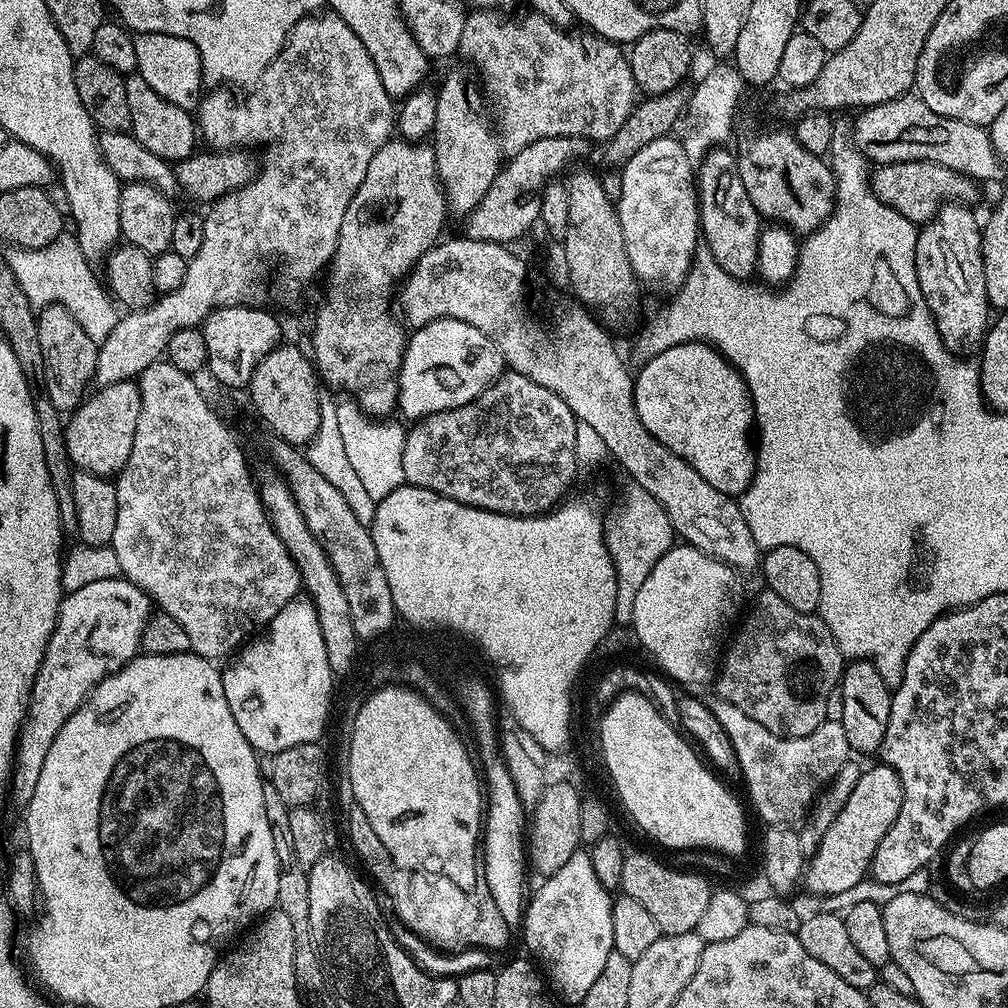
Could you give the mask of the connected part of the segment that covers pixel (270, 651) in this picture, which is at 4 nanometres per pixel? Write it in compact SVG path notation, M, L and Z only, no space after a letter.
M311 599L286 602L286 606L278 610L276 619L271 620L251 643L241 647L232 662L228 669L223 669L222 690L226 690L226 703L230 706L230 714L234 714L234 722L238 722L238 730L246 734L257 753L275 754L290 746L315 744L321 739L328 720L328 707L332 704L334 677L326 658L322 626L318 626L318 610L314 610Z

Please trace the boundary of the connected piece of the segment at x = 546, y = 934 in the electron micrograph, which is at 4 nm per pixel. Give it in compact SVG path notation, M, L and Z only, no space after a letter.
M577 850L562 870L543 883L533 896L531 893L523 913L524 944L533 952L531 955L546 975L547 983L560 991L562 999L576 1006L586 998L598 972L605 968L606 958L614 951L614 896L598 882L598 874L594 874L594 866L584 850Z

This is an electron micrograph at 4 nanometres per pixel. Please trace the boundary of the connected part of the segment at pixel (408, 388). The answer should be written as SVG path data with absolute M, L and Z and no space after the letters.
M435 320L424 328L415 329L407 337L404 345L404 361L400 367L400 399L399 411L415 422L428 416L431 412L445 412L458 406L466 406L477 400L490 385L502 374L500 352L465 320Z

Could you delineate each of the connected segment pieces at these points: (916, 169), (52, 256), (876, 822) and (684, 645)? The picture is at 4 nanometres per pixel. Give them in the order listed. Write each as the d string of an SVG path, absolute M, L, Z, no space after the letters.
M907 160L897 164L881 164L871 173L870 187L872 193L886 204L898 210L902 218L906 218L917 226L923 226L936 217L936 211L945 202L959 202L971 205L976 196L977 181L970 176L950 170L941 164L929 160Z
M62 234L41 248L12 248L9 253L6 259L10 270L14 270L14 278L18 278L18 286L22 286L33 308L43 310L51 304L63 304L64 309L74 314L78 326L90 334L97 346L110 338L110 330L114 330L121 313L109 289L102 280L100 285L99 278L92 273L93 265L82 254L75 235Z
M876 762L873 768L865 767L858 778L858 786L850 790L850 798L846 798L846 806L842 806L840 813L830 822L830 830L822 834L822 842L816 851L811 853L806 864L806 871L802 877L803 887L808 887L816 896L840 896L843 892L851 893L869 875L874 850L878 850L878 842L886 838L886 830L894 826L894 818L898 818L898 810L902 810L902 782L898 774L890 765Z
M683 542L671 547L664 557L658 559L646 582L639 587L634 600L631 630L636 634L639 647L644 647L656 659L663 675L669 681L680 684L704 684L713 679L718 671L718 661L722 656L720 639L729 635L728 627L736 615L741 615L744 604L744 580L737 569L726 562L706 555L702 550Z

